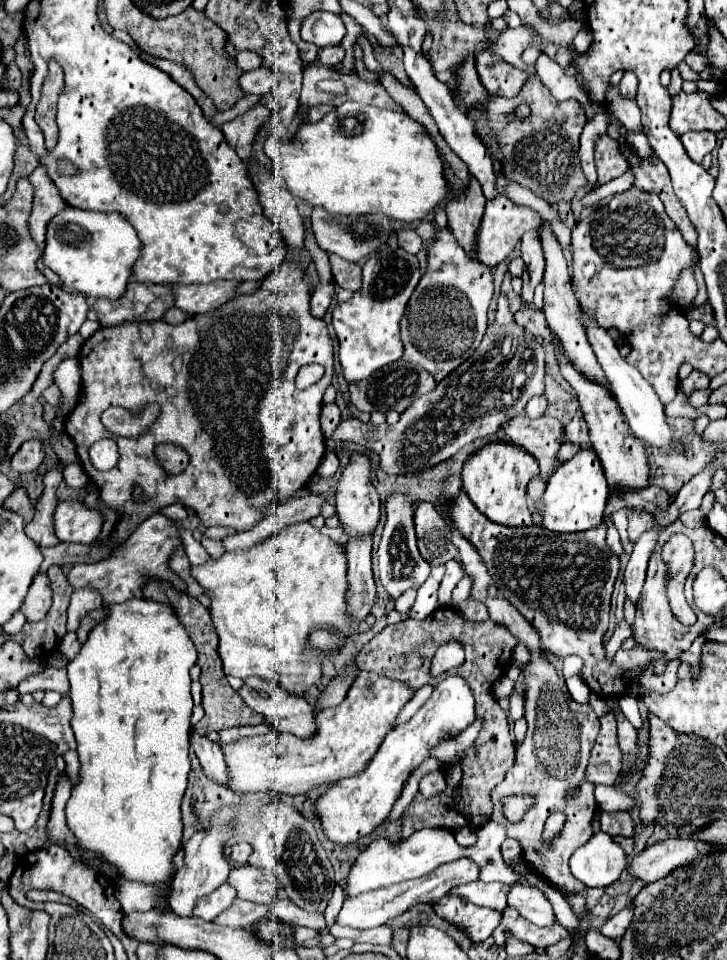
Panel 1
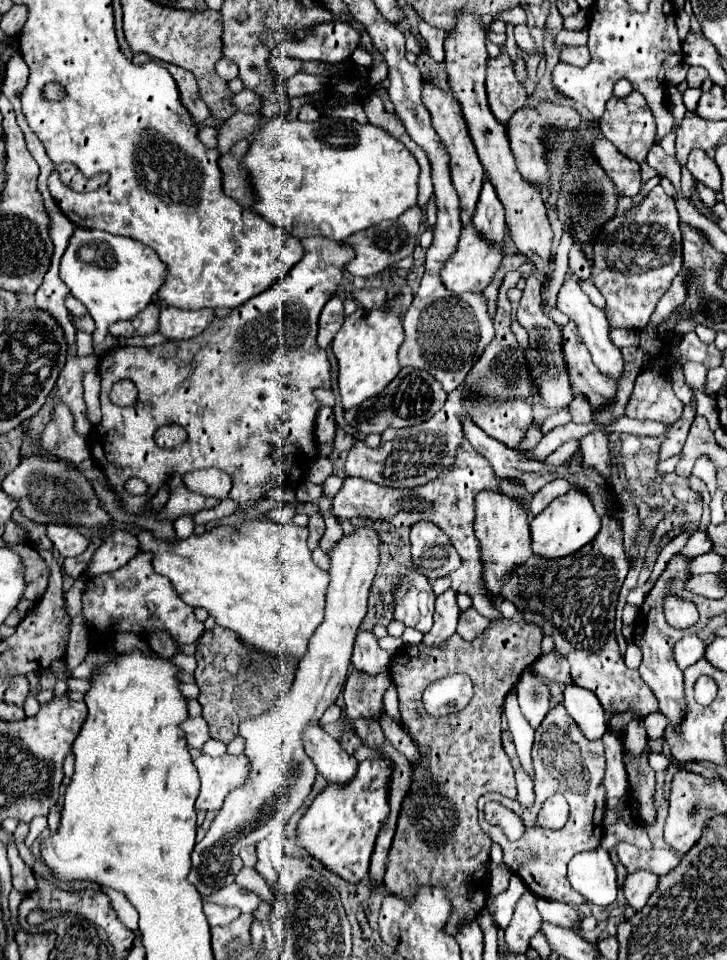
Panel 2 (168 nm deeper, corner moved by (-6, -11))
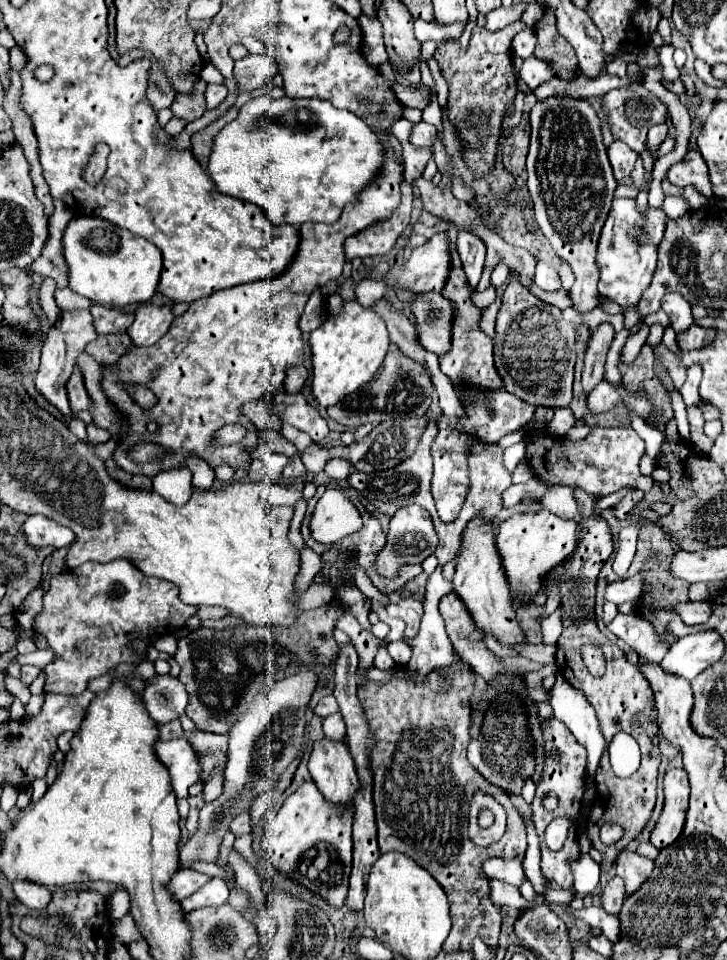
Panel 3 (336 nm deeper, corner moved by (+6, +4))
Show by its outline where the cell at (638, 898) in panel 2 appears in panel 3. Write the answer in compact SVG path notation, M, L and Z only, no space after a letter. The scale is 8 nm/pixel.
M615 875L615 877L605 885L605 889L601 891L601 905L603 905L603 909L605 909L607 913L617 915L617 911L619 911L621 905L623 905L623 899L625 899L625 883L623 883L621 877Z

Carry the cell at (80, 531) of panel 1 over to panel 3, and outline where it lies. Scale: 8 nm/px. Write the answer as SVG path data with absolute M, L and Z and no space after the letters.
M29 515L23 529L29 545L35 545L35 547L51 545L61 549L61 547L69 547L75 539L75 533L69 527L63 527L43 515Z

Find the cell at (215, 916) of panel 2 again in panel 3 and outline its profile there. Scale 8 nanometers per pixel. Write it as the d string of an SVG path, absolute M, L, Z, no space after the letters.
M211 879L207 885L203 885L203 889L195 891L191 897L183 899L183 909L185 911L195 911L201 907L217 907L227 903L229 897L229 889L221 879Z

